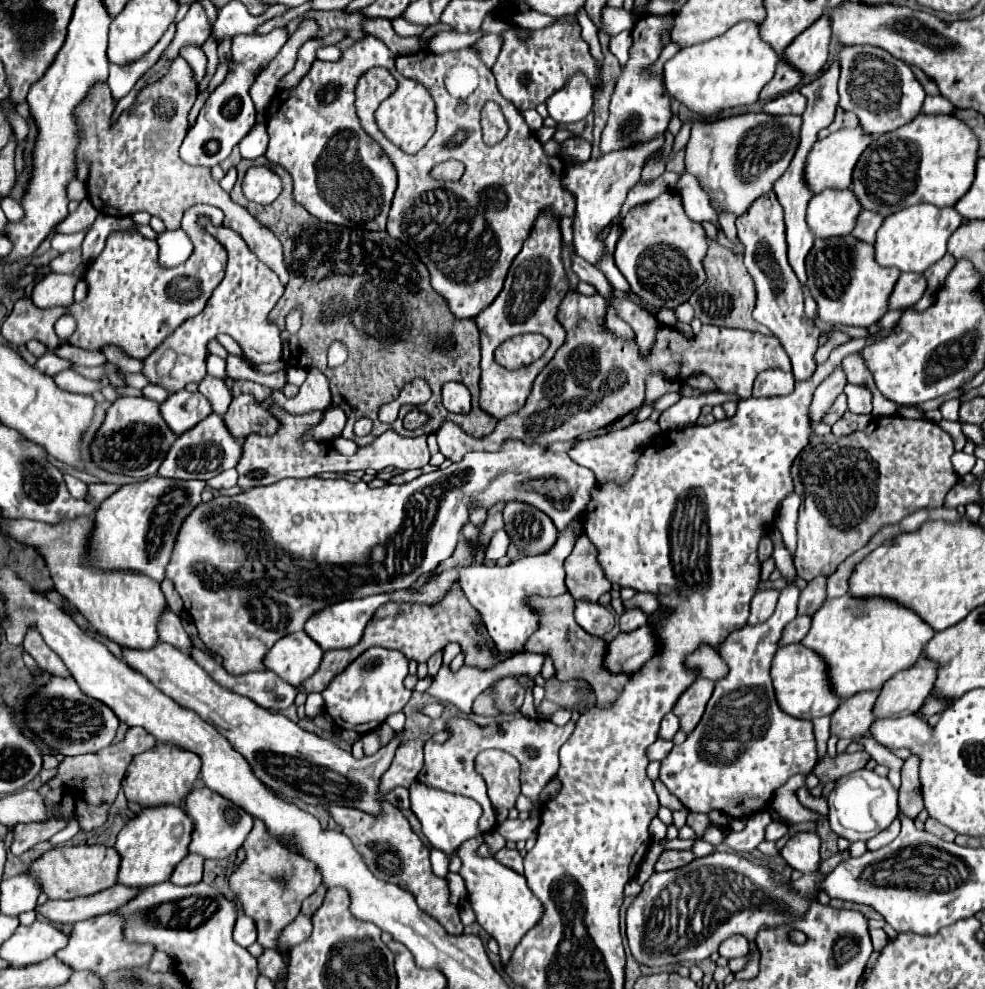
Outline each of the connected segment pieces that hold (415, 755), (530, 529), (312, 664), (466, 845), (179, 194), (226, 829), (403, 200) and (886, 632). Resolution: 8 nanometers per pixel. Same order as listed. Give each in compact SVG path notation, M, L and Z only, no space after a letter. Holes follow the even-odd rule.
M416 738L416 740L408 740L406 744L400 744L396 748L392 766L386 770L386 774L382 776L382 782L380 782L382 792L390 792L396 786L409 786L410 788L424 766L422 746L424 746L424 742L420 738Z
M510 500L506 504L504 522L508 536L526 556L548 552L558 536L558 530L544 512L520 500Z
M296 632L280 638L268 652L264 664L292 686L300 686L320 668L324 650L306 634Z
M482 836L470 838L460 844L458 856L462 860L460 876L466 882L468 900L478 916L478 924L498 942L500 946L500 958L502 964L506 964L520 942L520 938L542 918L542 904L532 894L532 890L526 884L526 878L506 866L502 866L494 858L482 858L478 856L478 846L482 844Z
M176 58L170 72L158 80L154 86L146 86L138 92L134 106L122 112L118 122L110 126L112 116L112 96L108 84L98 84L84 106L78 110L82 124L82 142L78 146L78 158L90 162L88 178L88 198L90 202L106 214L130 216L134 212L148 212L158 216L168 230L180 228L184 212L194 204L212 204L226 214L226 226L236 230L250 250L266 262L278 276L282 284L288 284L288 270L284 266L282 242L260 224L246 208L232 202L232 198L220 188L212 178L210 168L186 164L178 148L186 136L188 112L196 100L196 80L190 72L186 60Z
M206 786L196 788L186 796L186 814L196 822L192 842L190 842L190 852L200 854L204 858L218 860L230 856L242 846L248 832L252 830L252 816L248 812L244 812L240 806L236 806L234 802L226 800L224 796L216 794Z
M470 46L458 52L444 52L442 56L430 50L401 55L396 58L396 68L406 78L412 78L430 90L438 108L438 128L418 154L406 154L378 130L372 104L356 104L358 118L362 120L362 128L384 148L384 152L390 156L398 172L398 188L388 216L388 234L406 242L418 252L420 260L430 270L432 288L448 300L450 310L456 318L476 318L478 312L488 308L500 294L508 268L514 256L522 250L522 244L528 238L536 216L546 206L552 206L558 218L574 214L574 196L570 196L570 192L566 192L566 188L562 188L558 180L558 176L562 176L564 164L560 158L556 156L550 158L544 154L542 144L524 122L524 116L514 108L514 104L510 104L498 92L494 74L490 72L490 68L486 68L486 64L482 64L482 60L478 60L476 48ZM488 100L494 100L500 104L500 108L504 108L510 126L508 138L494 146L484 144L482 128L480 128L480 110ZM446 160L458 160L464 164L464 174L458 182L444 182L444 180L430 178L430 170Z
M846 594L842 598L826 600L822 604L822 608L812 616L812 628L806 634L806 638L802 640L802 644L820 652L820 656L824 656L834 692L840 698L850 698L856 692L880 690L884 686L884 682L890 680L896 672L910 668L918 660L918 656L922 654L924 646L930 642L932 636L934 636L934 630L922 618L918 618L914 610L910 610L894 600L876 598L876 596L854 598L854 596Z

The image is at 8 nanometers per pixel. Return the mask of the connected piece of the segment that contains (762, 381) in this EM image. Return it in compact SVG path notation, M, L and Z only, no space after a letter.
M764 370L758 374L754 382L754 396L786 396L794 390L794 376L792 372L782 370Z

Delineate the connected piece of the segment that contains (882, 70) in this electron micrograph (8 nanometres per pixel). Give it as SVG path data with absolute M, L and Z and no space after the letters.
M848 46L840 52L840 106L848 112L854 112L860 120L860 126L868 134L886 134L910 124L924 104L926 92L920 82L914 78L908 64L896 60L888 52L872 46Z

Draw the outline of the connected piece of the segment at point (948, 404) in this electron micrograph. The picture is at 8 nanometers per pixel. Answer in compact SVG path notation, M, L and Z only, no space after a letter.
M952 399L945 401L939 407L941 414L943 415L943 419L950 421L958 421L959 420L959 400Z

